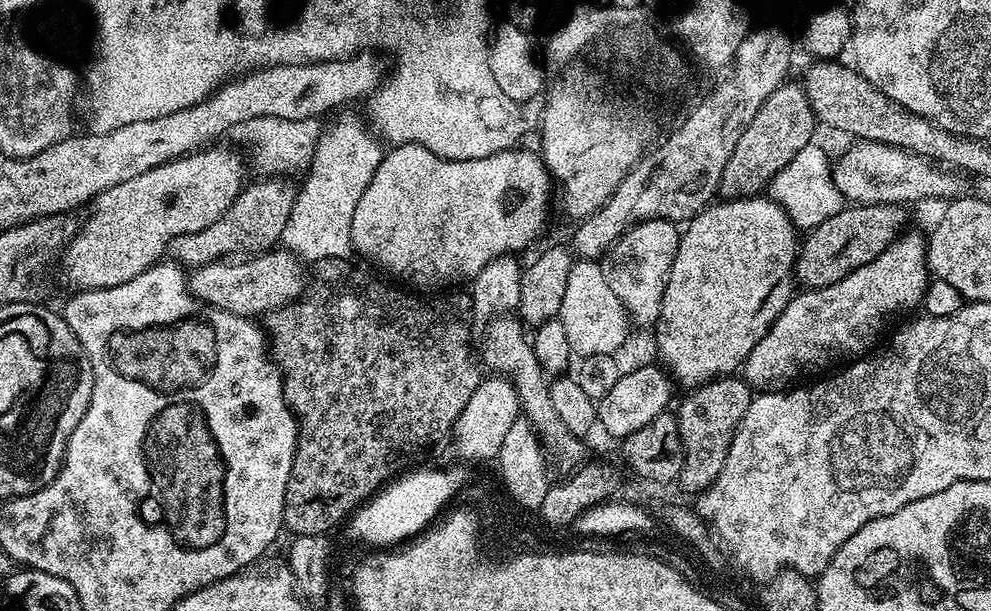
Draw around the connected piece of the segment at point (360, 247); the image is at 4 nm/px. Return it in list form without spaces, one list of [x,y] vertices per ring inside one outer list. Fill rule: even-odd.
[[[415,142],[410,144],[397,144],[389,147],[383,153],[381,164],[374,172],[365,193],[355,207],[353,218],[352,246],[357,253],[359,251],[372,264],[377,264],[384,272],[397,276],[400,280],[409,280],[412,284],[436,284],[440,276],[444,280],[460,280],[463,276],[474,278],[481,268],[485,268],[489,262],[499,256],[509,254],[520,254],[523,248],[528,248],[544,232],[548,224],[548,203],[552,200],[552,188],[554,192],[554,181],[548,175],[548,167],[544,165],[543,155],[535,151],[527,152],[523,146],[508,148],[494,156],[486,158],[474,158],[473,160],[442,160],[430,150],[418,146]]]

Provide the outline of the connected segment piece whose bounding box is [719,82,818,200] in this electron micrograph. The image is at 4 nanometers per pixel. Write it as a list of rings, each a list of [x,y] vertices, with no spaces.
[[[785,82],[780,85],[770,98],[754,114],[754,122],[742,130],[742,138],[738,138],[738,146],[734,146],[734,154],[730,154],[730,162],[726,162],[726,170],[722,170],[719,195],[730,200],[742,200],[747,196],[759,196],[771,184],[773,178],[802,150],[802,146],[813,143],[812,136],[818,129],[818,121],[799,83]]]

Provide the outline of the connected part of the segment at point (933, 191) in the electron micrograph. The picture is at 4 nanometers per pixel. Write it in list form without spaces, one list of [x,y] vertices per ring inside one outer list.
[[[857,141],[833,165],[835,185],[847,201],[854,204],[911,204],[920,200],[960,195],[965,180],[959,173],[942,169],[933,161],[889,144]]]

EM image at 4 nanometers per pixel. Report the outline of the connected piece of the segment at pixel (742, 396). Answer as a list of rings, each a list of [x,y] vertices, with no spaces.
[[[736,374],[721,376],[719,380],[702,384],[685,395],[688,397],[674,412],[684,443],[684,465],[680,471],[679,487],[688,492],[704,492],[715,485],[718,474],[722,474],[722,466],[726,466],[726,454],[730,454],[734,434],[746,410],[750,410],[753,395],[752,385]]]

